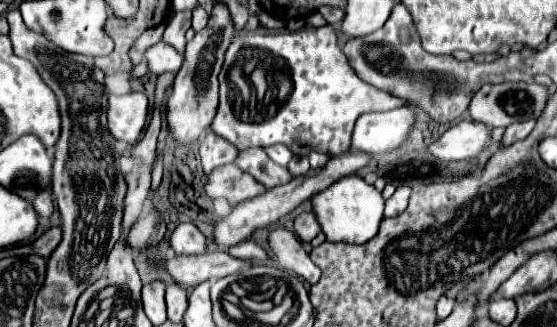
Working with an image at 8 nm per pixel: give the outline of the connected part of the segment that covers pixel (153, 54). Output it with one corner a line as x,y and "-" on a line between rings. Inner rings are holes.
160,41
156,45
152,45
146,51
146,59
150,65
150,71
156,75
162,73
178,73
178,69
184,63
184,53
180,53
176,47

